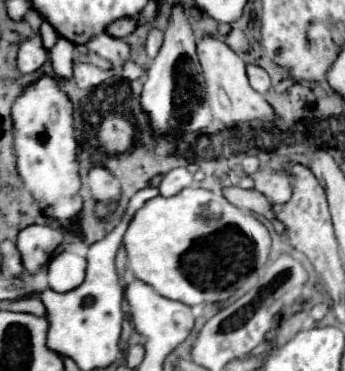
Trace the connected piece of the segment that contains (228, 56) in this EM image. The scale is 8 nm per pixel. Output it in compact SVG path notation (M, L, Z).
M201 38L197 42L197 54L199 62L203 68L205 76L205 92L207 92L207 102L211 106L213 116L226 124L226 128L233 128L238 122L249 122L249 120L263 120L263 122L275 122L277 114L271 108L271 104L265 100L263 94L255 92L249 86L247 72L245 72L245 62L221 40L217 38Z

